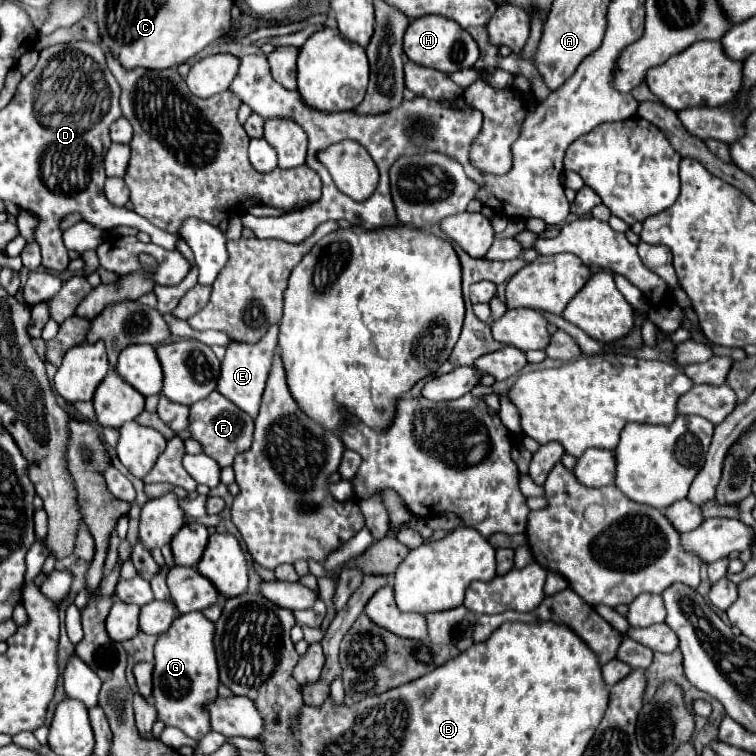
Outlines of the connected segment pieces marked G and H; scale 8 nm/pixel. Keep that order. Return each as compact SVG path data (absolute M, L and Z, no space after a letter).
M192 611L188 615L178 615L172 621L172 627L162 633L156 641L154 647L154 689L152 689L152 699L154 707L158 711L158 719L164 725L172 725L182 729L190 739L198 739L210 731L210 721L208 713L204 709L206 703L212 703L218 697L218 665L216 665L216 653L214 653L214 623L208 621L200 611Z
M426 15L426 17L414 19L408 25L404 33L404 53L408 55L410 61L418 65L432 67L438 71L446 69L446 73L454 73L460 69L474 67L478 59L478 45L472 39L472 35L464 31L456 21L442 17L442 15Z

